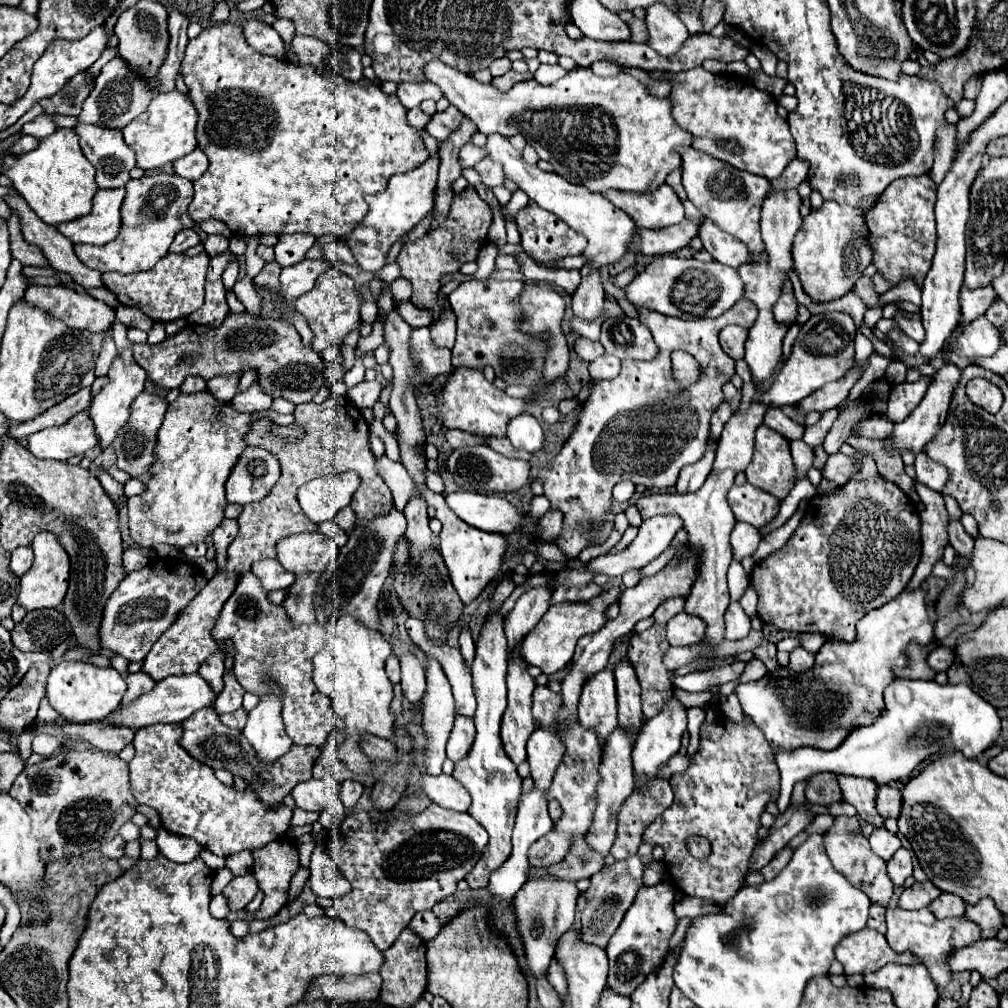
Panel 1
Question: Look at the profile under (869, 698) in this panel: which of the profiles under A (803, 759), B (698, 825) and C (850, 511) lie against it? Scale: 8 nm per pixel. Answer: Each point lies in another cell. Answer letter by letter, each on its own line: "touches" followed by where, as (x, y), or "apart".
A: touches (849, 733)
B: touches (760, 731)
C: touches (872, 610)

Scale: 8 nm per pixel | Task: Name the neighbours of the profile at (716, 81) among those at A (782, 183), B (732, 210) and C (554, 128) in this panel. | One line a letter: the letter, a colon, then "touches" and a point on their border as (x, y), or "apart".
A: touches (784, 169)
B: touches (730, 163)
C: touches (677, 123)

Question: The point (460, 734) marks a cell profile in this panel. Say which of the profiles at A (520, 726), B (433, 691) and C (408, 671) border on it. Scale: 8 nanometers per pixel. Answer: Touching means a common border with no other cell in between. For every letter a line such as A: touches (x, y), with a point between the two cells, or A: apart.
A: apart
B: touches (448, 737)
C: apart

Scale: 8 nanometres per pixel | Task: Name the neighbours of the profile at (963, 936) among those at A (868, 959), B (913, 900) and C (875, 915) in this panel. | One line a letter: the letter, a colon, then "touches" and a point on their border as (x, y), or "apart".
A: touches (901, 952)
B: touches (911, 909)
C: touches (885, 920)

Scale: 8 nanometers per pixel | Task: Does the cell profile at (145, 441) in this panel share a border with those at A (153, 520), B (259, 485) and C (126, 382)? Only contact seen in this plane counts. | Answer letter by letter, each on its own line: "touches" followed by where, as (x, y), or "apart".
A: touches (156, 438)
B: apart
C: touches (128, 417)

